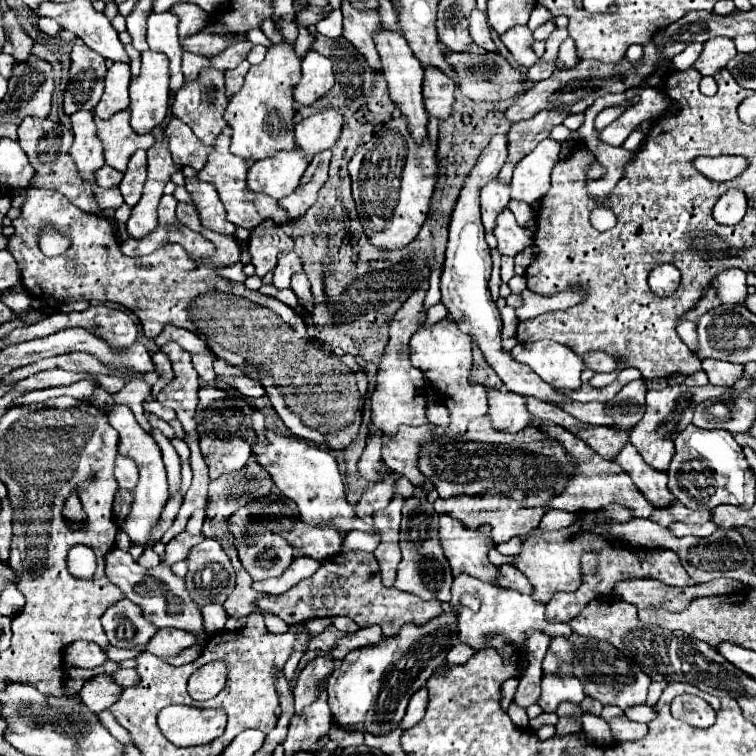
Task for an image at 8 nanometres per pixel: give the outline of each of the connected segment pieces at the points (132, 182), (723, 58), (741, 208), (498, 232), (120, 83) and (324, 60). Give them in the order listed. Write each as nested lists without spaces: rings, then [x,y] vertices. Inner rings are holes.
[[[138,149],[128,163],[128,171],[124,173],[124,179],[120,183],[120,191],[124,197],[124,203],[128,207],[134,207],[140,201],[142,195],[142,187],[146,181],[146,151]]]
[[[714,37],[708,43],[704,43],[704,51],[698,57],[698,61],[694,63],[694,67],[702,73],[702,75],[714,75],[716,71],[724,69],[724,65],[736,57],[736,47],[732,39],[726,37]]]
[[[730,189],[718,199],[712,215],[720,225],[736,225],[742,221],[744,213],[746,213],[746,195],[742,191]]]
[[[504,209],[496,219],[494,235],[498,239],[498,251],[502,255],[514,257],[524,251],[528,245],[532,245],[532,233],[532,229],[522,229],[516,225],[516,219],[510,209]]]
[[[114,61],[108,67],[108,75],[106,75],[106,87],[104,87],[104,95],[100,99],[100,103],[96,105],[94,113],[100,119],[108,119],[114,113],[122,111],[128,107],[130,99],[128,99],[128,83],[130,83],[130,65],[128,63],[120,63]]]
[[[310,49],[302,59],[302,79],[294,87],[294,99],[300,105],[312,105],[316,99],[326,95],[334,85],[332,61],[318,51]]]

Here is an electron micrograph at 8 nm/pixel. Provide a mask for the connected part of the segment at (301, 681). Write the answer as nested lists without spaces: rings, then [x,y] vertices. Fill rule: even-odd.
[[[316,657],[302,669],[302,673],[298,675],[296,685],[292,689],[296,713],[302,713],[304,707],[312,705],[318,699],[320,685],[326,681],[326,677],[332,673],[332,669],[334,669],[334,661],[324,659],[324,657]]]

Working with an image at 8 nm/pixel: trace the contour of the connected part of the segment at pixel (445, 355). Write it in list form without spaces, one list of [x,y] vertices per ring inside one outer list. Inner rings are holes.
[[[442,319],[438,321],[434,327],[430,329],[418,329],[412,339],[410,339],[410,349],[412,349],[412,355],[410,355],[410,363],[416,365],[424,377],[428,381],[432,381],[432,385],[438,387],[438,391],[442,393],[444,397],[444,405],[450,409],[450,417],[452,417],[452,423],[448,427],[436,427],[440,429],[440,433],[448,435],[448,437],[462,437],[468,429],[468,423],[472,419],[478,419],[478,417],[484,417],[488,413],[488,397],[486,397],[486,389],[482,385],[474,385],[468,381],[468,371],[472,367],[472,337],[462,333],[458,329],[458,325],[452,321],[452,319]]]

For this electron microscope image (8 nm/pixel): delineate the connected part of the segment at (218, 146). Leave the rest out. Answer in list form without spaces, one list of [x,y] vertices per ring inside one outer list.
[[[220,133],[220,137],[214,141],[214,153],[208,155],[208,161],[206,161],[204,169],[198,173],[198,177],[200,177],[202,181],[210,181],[210,183],[216,187],[216,191],[218,191],[218,195],[220,195],[224,207],[226,207],[228,221],[232,221],[234,225],[244,227],[244,229],[256,227],[264,217],[272,217],[272,219],[274,219],[278,225],[282,225],[282,227],[292,225],[294,219],[288,217],[288,213],[280,207],[280,203],[278,203],[274,197],[270,197],[270,195],[266,195],[266,193],[252,193],[252,191],[248,189],[248,183],[246,183],[246,177],[248,177],[246,159],[232,155],[232,153],[228,151],[228,147],[230,147],[230,135]]]

